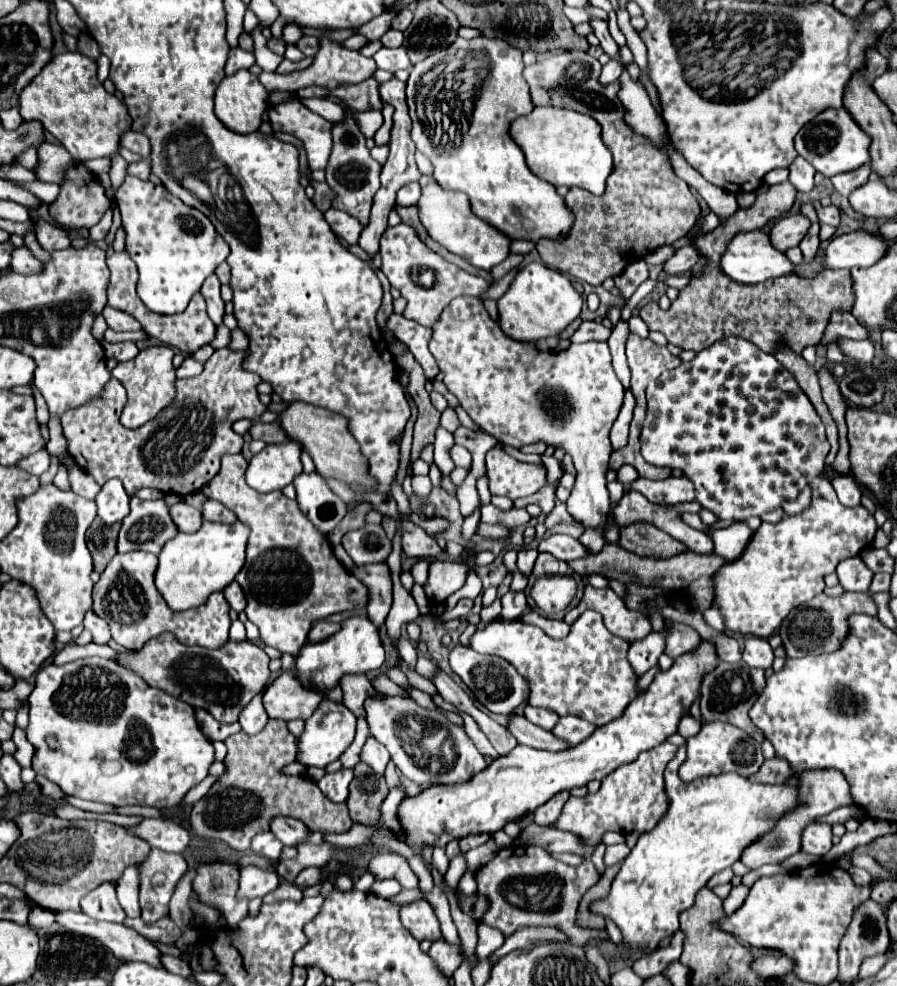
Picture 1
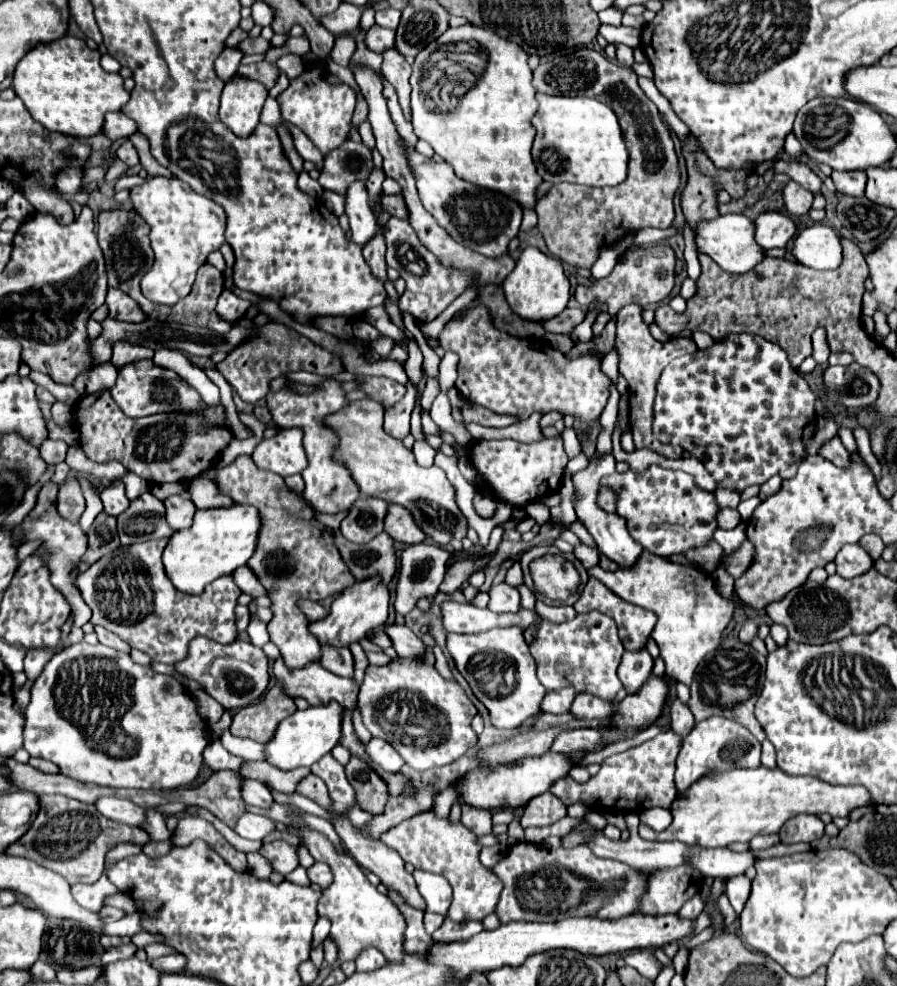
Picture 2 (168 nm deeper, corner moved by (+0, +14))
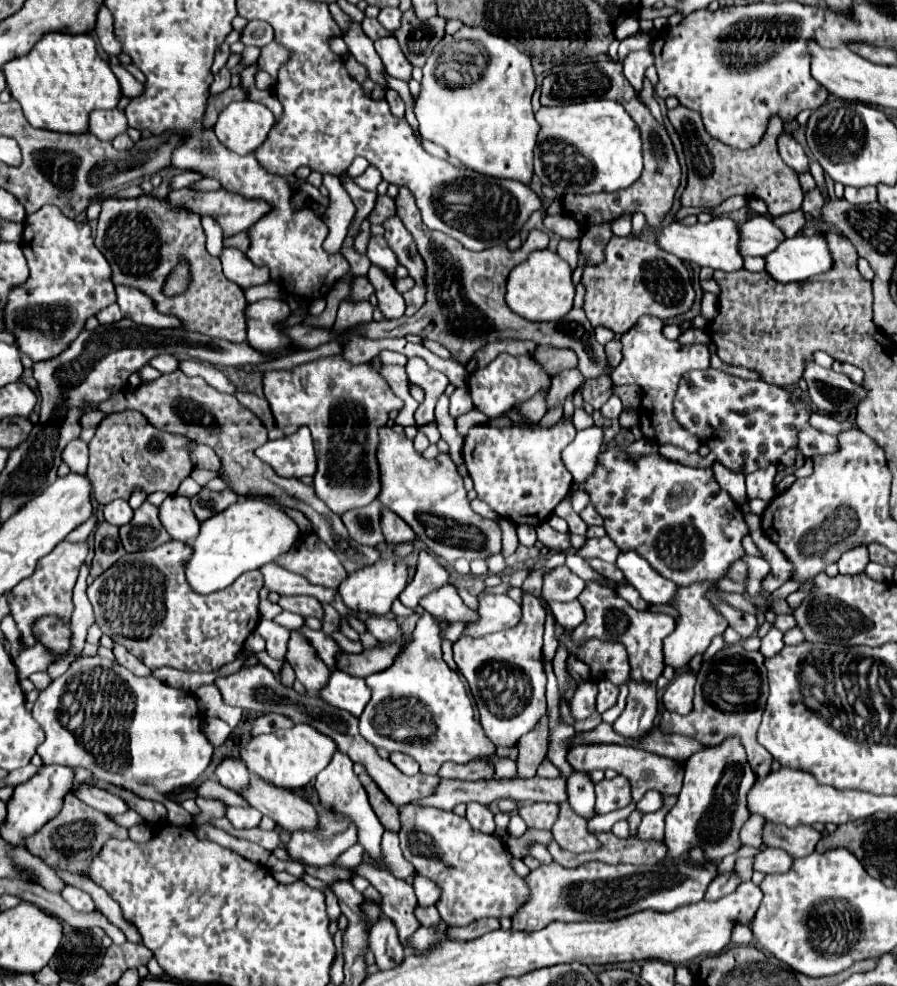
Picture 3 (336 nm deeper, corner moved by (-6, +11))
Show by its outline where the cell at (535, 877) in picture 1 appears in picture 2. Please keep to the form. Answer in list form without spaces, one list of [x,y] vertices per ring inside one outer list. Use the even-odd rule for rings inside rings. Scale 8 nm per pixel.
[[[514,843],[504,859],[492,867],[504,883],[496,905],[500,923],[510,921],[562,921],[566,917],[600,917],[616,919],[632,913],[644,875],[612,859],[596,857],[586,845],[574,849],[546,849],[536,843]]]

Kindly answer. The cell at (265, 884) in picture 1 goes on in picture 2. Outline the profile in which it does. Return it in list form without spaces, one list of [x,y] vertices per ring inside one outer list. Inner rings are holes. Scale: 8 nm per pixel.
[[[274,841],[274,843],[264,843],[260,847],[260,855],[266,857],[272,865],[274,873],[286,875],[292,869],[298,867],[298,855],[296,855],[296,847],[284,843],[284,841]]]

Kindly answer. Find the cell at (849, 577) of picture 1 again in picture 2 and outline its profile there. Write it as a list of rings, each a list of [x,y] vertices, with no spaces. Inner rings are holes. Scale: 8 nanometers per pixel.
[[[844,545],[838,551],[834,563],[836,563],[838,575],[846,579],[858,577],[868,569],[872,569],[872,557],[868,557],[868,553],[860,545]]]

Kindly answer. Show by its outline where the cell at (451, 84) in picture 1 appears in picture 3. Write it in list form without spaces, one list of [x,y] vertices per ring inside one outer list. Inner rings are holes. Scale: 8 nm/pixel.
[[[462,26],[456,34],[446,34],[438,46],[434,48],[432,56],[428,58],[426,66],[424,66],[424,78],[422,78],[422,90],[420,90],[420,98],[416,102],[416,118],[420,122],[420,134],[428,140],[432,140],[434,144],[446,148],[446,152],[454,158],[458,158],[460,162],[464,162],[468,168],[476,170],[476,172],[482,172],[486,176],[494,176],[494,178],[512,178],[512,180],[518,180],[518,182],[526,182],[530,184],[530,178],[532,178],[532,148],[536,144],[536,134],[538,134],[538,122],[532,114],[532,104],[530,104],[530,98],[536,90],[536,80],[534,80],[534,72],[532,72],[532,64],[530,64],[530,58],[526,54],[522,54],[514,44],[510,44],[506,38],[502,36],[494,36],[482,28],[476,28],[476,26]]]

